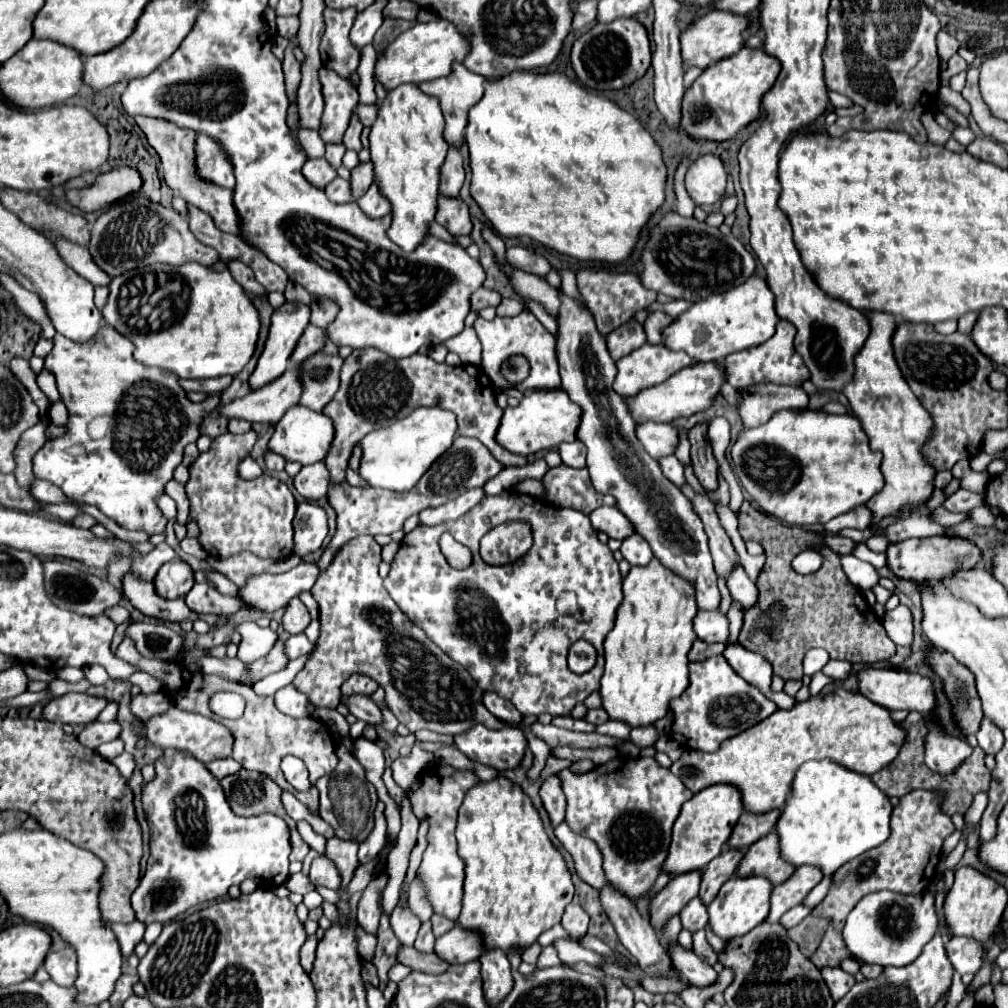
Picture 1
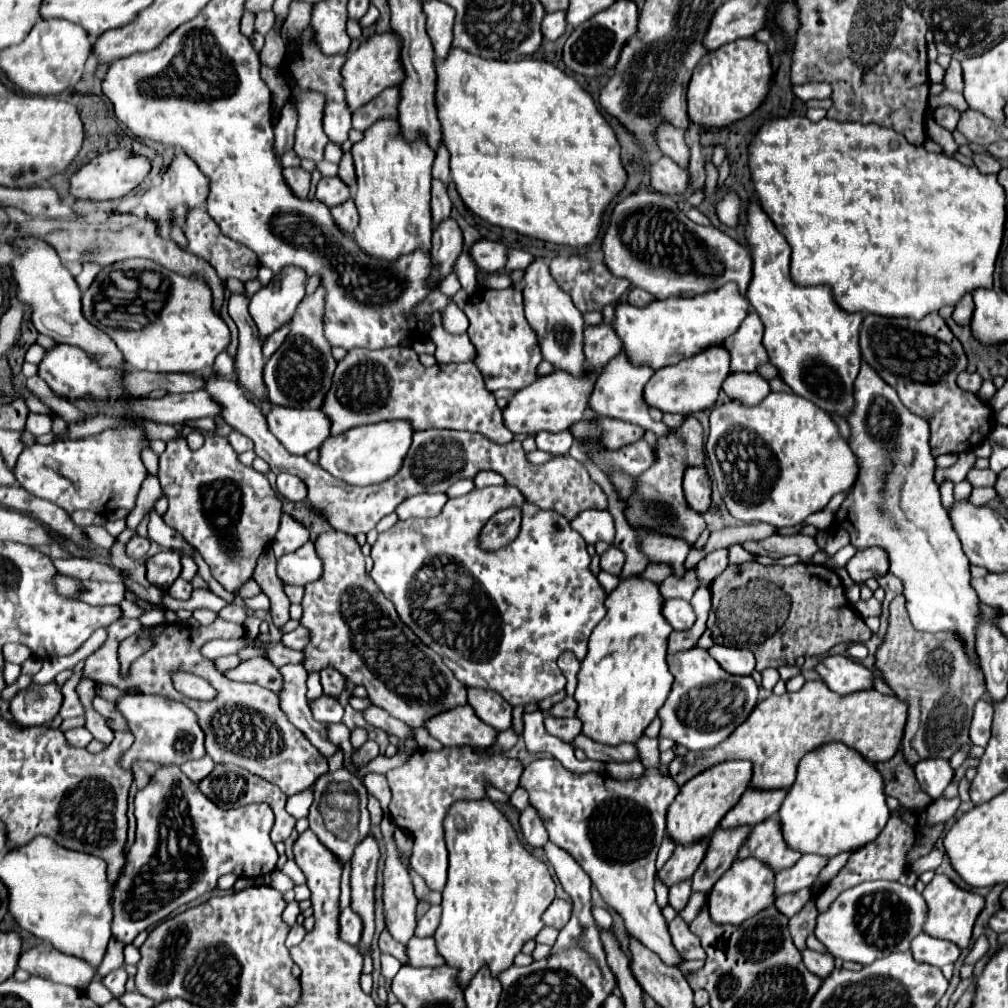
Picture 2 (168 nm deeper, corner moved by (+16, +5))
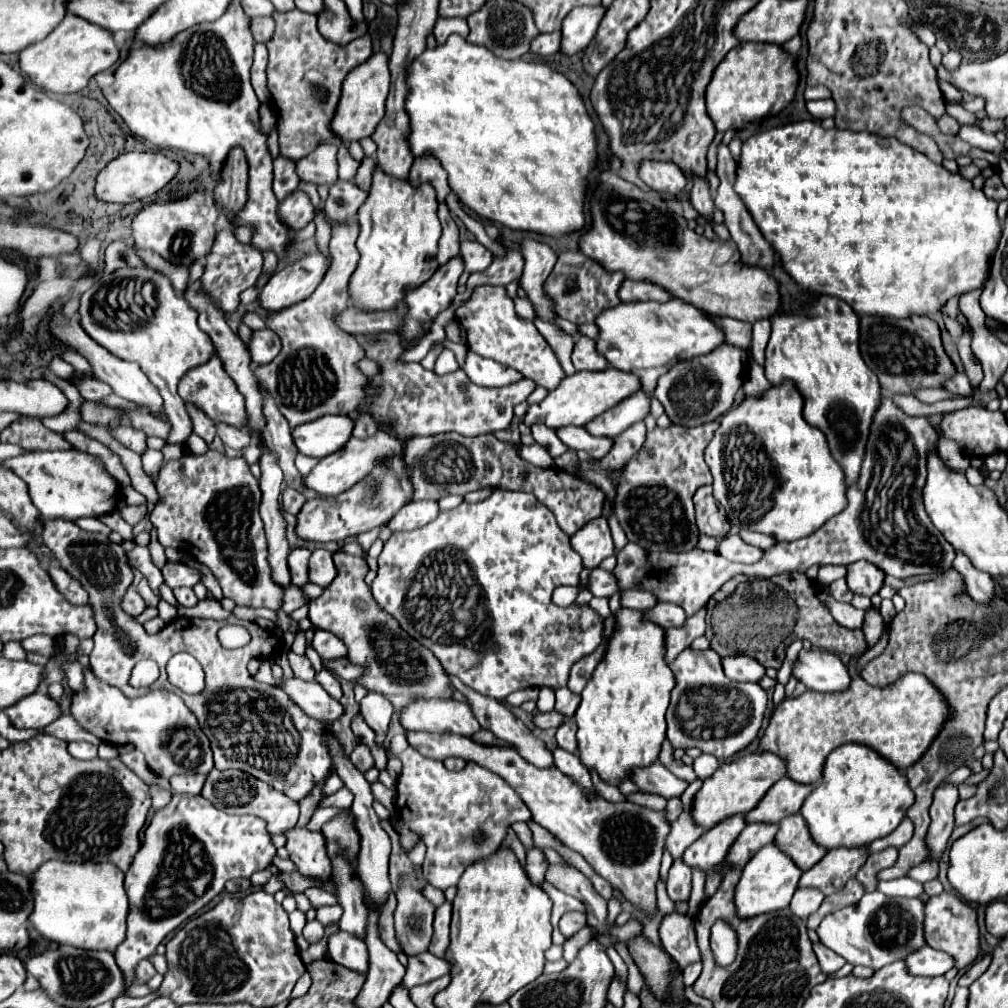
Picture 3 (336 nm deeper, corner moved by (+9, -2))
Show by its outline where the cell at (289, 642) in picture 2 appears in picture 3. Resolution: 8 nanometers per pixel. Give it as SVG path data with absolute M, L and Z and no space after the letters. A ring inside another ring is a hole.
M317 630L311 644L319 652L319 656L325 660L335 660L335 658L347 656L347 646L343 646L343 642L327 630Z

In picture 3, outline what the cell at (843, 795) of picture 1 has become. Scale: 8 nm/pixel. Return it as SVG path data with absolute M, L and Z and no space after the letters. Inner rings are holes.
M843 744L835 748L823 768L823 782L803 802L801 814L817 844L833 850L837 846L865 846L891 834L915 802L907 776L865 744Z

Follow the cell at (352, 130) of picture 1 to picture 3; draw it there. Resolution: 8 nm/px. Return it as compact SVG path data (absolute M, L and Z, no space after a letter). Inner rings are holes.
M297 8L289 12L275 10L273 18L277 24L275 34L265 46L269 50L269 92L277 110L279 154L297 162L315 150L315 146L323 140L333 140L327 124L335 114L341 96L341 84L355 66L363 64L373 54L373 45L369 33L355 38L347 46L329 42L317 30L317 16Z

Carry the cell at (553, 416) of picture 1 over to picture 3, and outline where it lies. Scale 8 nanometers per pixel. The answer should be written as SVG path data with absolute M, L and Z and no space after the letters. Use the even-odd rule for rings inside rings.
M605 368L601 372L575 372L573 376L567 376L559 384L557 390L549 392L543 402L533 404L529 408L529 412L525 416L525 424L533 426L533 424L543 422L549 428L557 430L561 426L569 426L569 424L563 424L559 420L577 420L577 424L573 424L573 426L585 426L595 416L599 416L605 410L617 406L623 398L629 398L631 394L637 394L639 390L641 390L639 376L627 374L627 372L619 372L615 368Z

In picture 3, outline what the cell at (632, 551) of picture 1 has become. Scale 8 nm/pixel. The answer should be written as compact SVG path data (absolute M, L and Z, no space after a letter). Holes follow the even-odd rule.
M595 568L589 574L589 582L585 586L593 596L605 596L611 598L617 592L617 580L613 576L613 572L607 572L603 568Z

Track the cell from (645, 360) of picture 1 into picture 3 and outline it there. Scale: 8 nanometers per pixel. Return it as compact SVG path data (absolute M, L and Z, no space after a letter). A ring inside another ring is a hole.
M639 390L635 396L623 400L615 408L599 414L599 418L593 418L593 422L587 422L585 428L591 436L615 438L631 424L643 420L647 414L649 414L649 398L645 396L643 390Z

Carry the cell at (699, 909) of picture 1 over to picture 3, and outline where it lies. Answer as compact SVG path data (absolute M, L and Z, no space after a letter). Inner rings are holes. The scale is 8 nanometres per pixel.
M677 858L667 876L667 894L673 902L677 902L689 900L689 892L691 892L691 868L681 858Z

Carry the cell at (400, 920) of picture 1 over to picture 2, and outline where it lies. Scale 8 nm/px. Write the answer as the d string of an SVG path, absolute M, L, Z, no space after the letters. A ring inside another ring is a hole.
M383 817L380 823L382 835L384 837L386 847L386 863L384 863L384 891L382 891L382 901L384 901L384 921L386 921L386 929L390 931L390 935L400 941L400 943L408 943L410 937L414 935L414 927L416 927L416 905L418 899L414 897L412 891L412 883L410 883L410 875L404 869L404 865L398 859L398 851L392 833L396 829L396 825L390 817Z

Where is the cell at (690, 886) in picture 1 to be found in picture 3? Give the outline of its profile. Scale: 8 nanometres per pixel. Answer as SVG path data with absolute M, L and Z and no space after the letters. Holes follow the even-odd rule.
M737 814L735 818L723 820L723 824L713 826L711 830L705 830L703 836L697 838L685 850L683 860L691 868L701 868L703 872L709 872L727 856L731 844L737 840L737 836L745 826L747 826L745 814Z

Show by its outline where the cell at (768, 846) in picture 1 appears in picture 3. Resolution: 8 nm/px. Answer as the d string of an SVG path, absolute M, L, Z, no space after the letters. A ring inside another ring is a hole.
M801 814L783 818L783 822L779 822L775 844L787 856L791 856L801 870L813 868L827 854L823 846L815 846L815 842L811 842L811 834L807 834L807 822L803 822Z

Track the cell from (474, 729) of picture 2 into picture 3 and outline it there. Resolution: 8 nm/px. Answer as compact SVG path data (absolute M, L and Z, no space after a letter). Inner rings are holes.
M419 698L399 712L403 730L427 730L437 734L473 736L481 726L471 708L451 698Z

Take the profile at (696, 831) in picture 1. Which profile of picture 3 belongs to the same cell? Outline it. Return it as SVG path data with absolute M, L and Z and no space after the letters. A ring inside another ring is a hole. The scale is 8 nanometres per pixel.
M751 752L731 762L723 762L719 770L703 782L703 788L693 800L693 820L703 828L711 828L717 822L731 818L741 812L749 812L765 796L765 792L787 774L787 764L779 754L773 752Z

